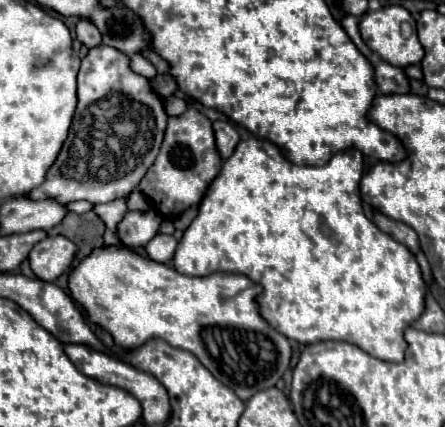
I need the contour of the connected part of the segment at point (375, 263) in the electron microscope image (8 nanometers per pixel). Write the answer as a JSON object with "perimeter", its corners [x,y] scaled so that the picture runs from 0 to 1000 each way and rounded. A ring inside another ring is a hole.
{"perimeter":[[[557,319],[553,328],[539,328],[539,342],[530,347],[530,361],[521,361],[521,370],[512,370],[499,389],[499,403],[490,407],[490,417],[472,431],[449,496],[440,506],[440,515],[427,525],[427,534],[413,543],[413,557],[404,562],[396,595],[387,604],[391,628],[404,642],[418,646],[472,646],[481,637],[526,637],[526,642],[548,642],[557,651],[566,651],[566,660],[589,665],[593,670],[593,693],[589,693],[589,721],[598,735],[598,749],[629,773],[643,792],[656,792],[674,806],[706,806],[706,801],[724,801],[724,796],[769,796],[769,801],[787,801],[804,815],[813,815],[818,824],[827,824],[840,838],[867,843],[867,848],[903,848],[908,843],[908,824],[912,824],[912,796],[908,796],[908,773],[948,740],[953,731],[953,707],[957,707],[957,660],[948,651],[948,632],[930,604],[930,595],[899,567],[881,562],[872,548],[863,548],[813,492],[813,468],[809,468],[809,417],[818,407],[818,365],[809,351],[773,351],[746,365],[746,375],[728,389],[665,389],[656,384],[634,351],[602,333],[602,328],[584,328],[571,319]],[[719,515],[733,520],[733,529],[746,539],[746,548],[733,557],[719,543]]]}

